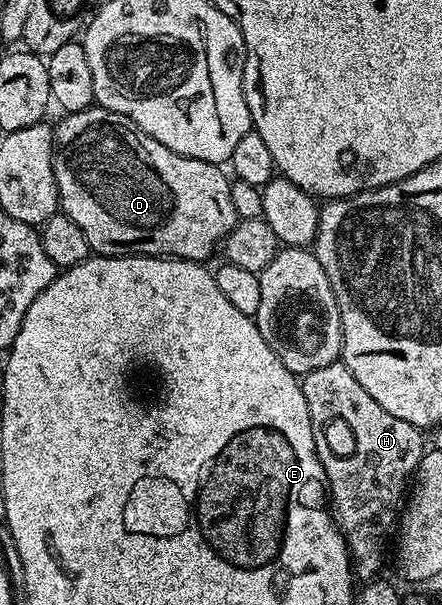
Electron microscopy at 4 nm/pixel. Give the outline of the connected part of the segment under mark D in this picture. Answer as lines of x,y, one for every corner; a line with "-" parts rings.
92,104
87,110
63,114
59,127
54,127
55,163
59,210
85,232
89,248
104,258
122,258
132,254
184,258
206,263
211,253
239,221
233,206
232,179
222,165
193,160
165,148
161,140
153,140
133,120
112,110

